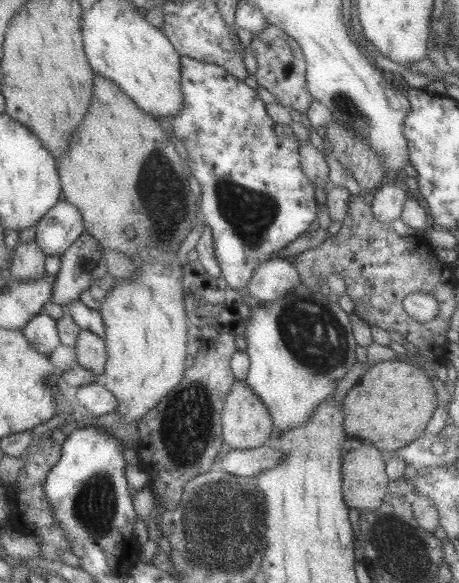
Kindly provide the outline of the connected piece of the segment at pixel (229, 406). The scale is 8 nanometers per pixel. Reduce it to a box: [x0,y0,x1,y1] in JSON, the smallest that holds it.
[221,380,272,449]

